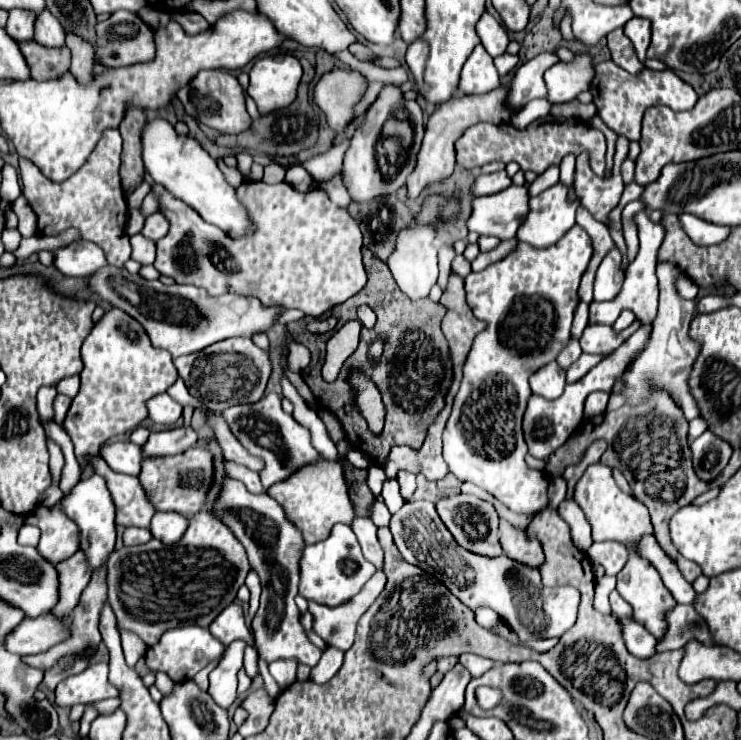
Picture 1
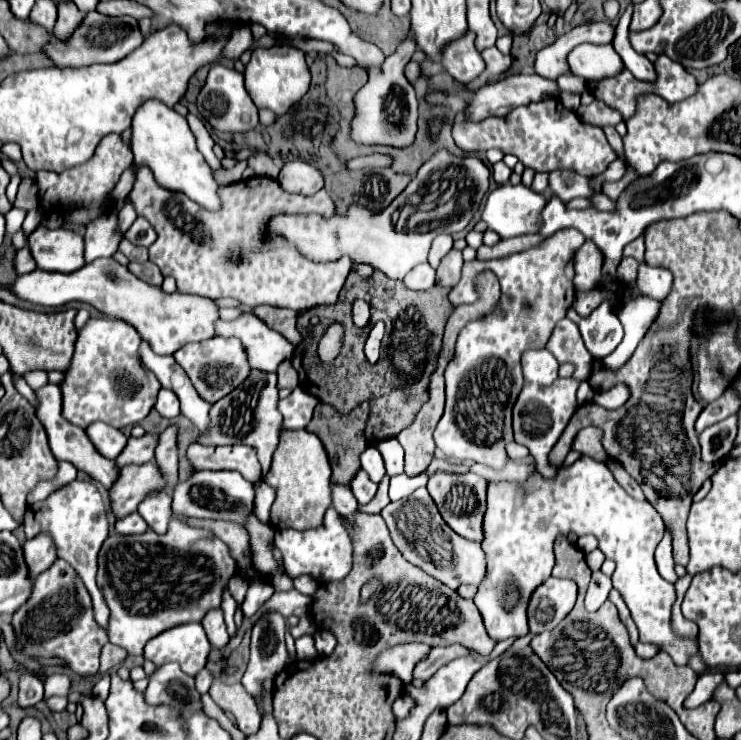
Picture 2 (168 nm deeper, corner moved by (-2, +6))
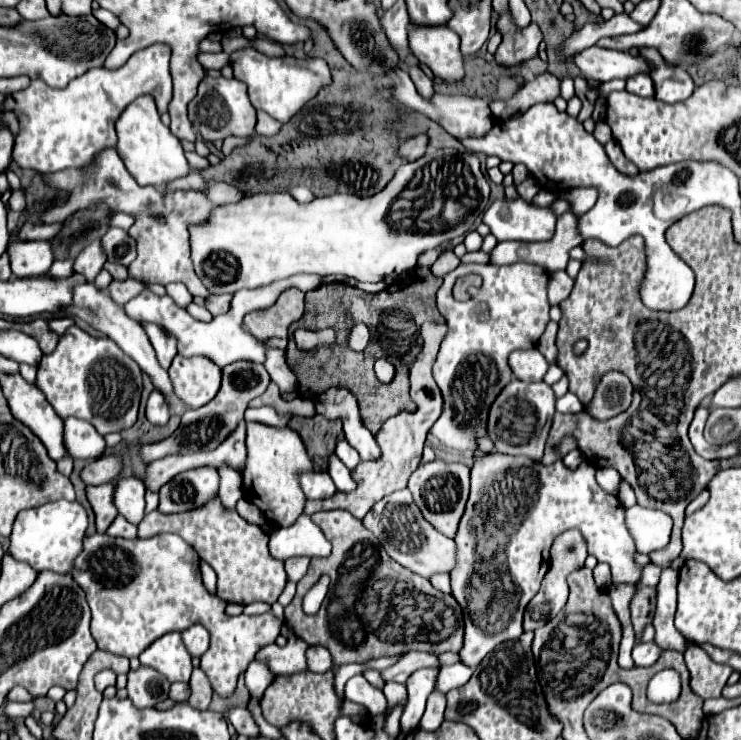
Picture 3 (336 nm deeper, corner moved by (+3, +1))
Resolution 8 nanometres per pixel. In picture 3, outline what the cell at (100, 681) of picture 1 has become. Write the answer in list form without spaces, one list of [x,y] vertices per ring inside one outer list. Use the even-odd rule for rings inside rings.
[[[103,669],[95,675],[95,689],[97,691],[105,691],[109,685],[115,685],[115,673],[111,669]]]

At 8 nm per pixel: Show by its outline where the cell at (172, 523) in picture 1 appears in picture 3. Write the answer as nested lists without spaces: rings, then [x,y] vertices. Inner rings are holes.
[[[125,477],[115,481],[113,491],[113,505],[117,507],[119,515],[123,515],[127,521],[139,525],[143,519],[145,509],[145,487],[143,481],[137,477]]]

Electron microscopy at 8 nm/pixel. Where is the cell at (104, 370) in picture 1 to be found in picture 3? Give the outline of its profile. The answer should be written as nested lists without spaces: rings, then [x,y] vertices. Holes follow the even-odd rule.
[[[71,325],[61,337],[53,353],[43,355],[37,365],[35,385],[43,391],[59,417],[77,417],[89,421],[101,435],[123,431],[137,421],[137,409],[141,399],[141,371],[109,337],[91,337],[83,329]]]

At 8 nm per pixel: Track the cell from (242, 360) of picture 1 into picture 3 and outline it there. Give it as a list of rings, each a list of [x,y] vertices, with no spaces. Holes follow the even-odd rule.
[[[175,357],[169,367],[175,395],[189,407],[209,403],[221,385],[221,367],[205,357]]]

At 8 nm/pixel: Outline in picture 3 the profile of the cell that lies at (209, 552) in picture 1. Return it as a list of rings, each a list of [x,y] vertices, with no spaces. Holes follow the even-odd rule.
[[[161,533],[149,539],[131,539],[131,541],[109,535],[91,535],[83,539],[83,549],[73,563],[71,577],[87,593],[87,603],[93,615],[91,633],[97,647],[103,651],[111,651],[125,657],[139,657],[155,639],[159,639],[167,631],[185,631],[187,627],[201,623],[211,635],[209,649],[201,657],[201,669],[205,671],[215,695],[227,699],[233,695],[237,687],[237,677],[255,659],[257,651],[263,645],[275,643],[277,635],[281,633],[283,621],[273,617],[273,613],[255,615],[253,619],[229,617],[225,613],[227,603],[211,595],[203,587],[197,561],[199,557],[195,549],[191,549],[191,545],[187,545],[179,535],[171,535],[171,533]]]

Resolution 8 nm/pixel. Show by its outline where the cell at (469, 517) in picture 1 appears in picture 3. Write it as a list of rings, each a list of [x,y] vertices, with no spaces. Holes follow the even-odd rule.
[[[433,459],[431,463],[421,463],[411,473],[407,489],[411,491],[413,501],[423,513],[423,517],[443,535],[455,537],[459,517],[465,511],[465,503],[469,497],[469,467],[465,463],[447,463],[441,459]]]

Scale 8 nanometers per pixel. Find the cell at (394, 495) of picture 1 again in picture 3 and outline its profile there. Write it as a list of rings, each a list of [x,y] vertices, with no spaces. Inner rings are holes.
[[[339,439],[335,445],[335,455],[349,467],[355,469],[355,465],[359,463],[359,453],[355,453],[355,449],[351,449],[351,445],[345,439]]]

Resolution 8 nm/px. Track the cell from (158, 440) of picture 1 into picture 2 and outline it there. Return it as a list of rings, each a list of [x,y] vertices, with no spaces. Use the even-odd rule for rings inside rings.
[[[144,434],[142,438],[130,438],[128,448],[120,454],[120,460],[116,460],[122,466],[126,464],[144,464],[148,460],[154,460],[154,450],[158,446],[158,434]]]

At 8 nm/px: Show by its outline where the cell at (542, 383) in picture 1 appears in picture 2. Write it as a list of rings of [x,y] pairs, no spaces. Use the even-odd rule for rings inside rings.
[[[546,348],[528,350],[522,356],[524,380],[538,386],[550,386],[558,378],[558,366],[558,360]]]

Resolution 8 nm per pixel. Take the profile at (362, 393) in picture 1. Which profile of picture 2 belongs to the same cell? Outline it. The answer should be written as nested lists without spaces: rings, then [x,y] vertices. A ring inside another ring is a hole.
[[[320,402],[314,410],[314,418],[308,424],[308,432],[314,432],[326,446],[326,452],[332,460],[332,480],[334,484],[350,486],[356,472],[360,470],[360,454],[366,450],[366,438],[364,438],[364,426],[370,418],[370,402],[364,402],[360,408],[352,410],[348,416],[340,416],[330,404]]]

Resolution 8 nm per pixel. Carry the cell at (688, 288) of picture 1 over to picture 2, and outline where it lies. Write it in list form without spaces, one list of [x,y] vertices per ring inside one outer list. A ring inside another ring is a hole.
[[[642,262],[638,268],[636,282],[640,284],[640,288],[644,288],[646,296],[652,296],[654,300],[662,302],[670,294],[672,272],[666,268],[654,268],[654,266],[648,266],[646,262]]]

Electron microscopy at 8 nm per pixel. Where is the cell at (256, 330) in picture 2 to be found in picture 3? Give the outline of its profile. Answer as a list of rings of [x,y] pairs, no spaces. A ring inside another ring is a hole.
[[[298,274],[287,279],[275,281],[267,286],[259,287],[259,289],[241,289],[235,293],[233,303],[231,303],[231,311],[227,315],[219,315],[213,317],[211,323],[203,323],[193,319],[183,307],[175,305],[175,301],[171,297],[157,297],[153,295],[149,289],[143,289],[143,293],[139,293],[137,297],[133,297],[129,303],[123,305],[127,317],[131,317],[137,323],[155,323],[161,329],[165,329],[167,333],[171,333],[177,339],[177,353],[183,357],[195,357],[195,355],[203,355],[207,359],[211,359],[215,365],[229,365],[231,361],[239,361],[239,359],[249,359],[249,361],[265,361],[265,347],[277,347],[277,349],[285,349],[287,341],[279,341],[279,339],[269,339],[269,341],[257,341],[253,335],[245,333],[241,329],[243,323],[243,315],[247,311],[259,309],[259,307],[269,307],[273,305],[279,294],[284,290],[295,287],[303,291],[315,290],[319,287],[323,276],[311,274]]]

